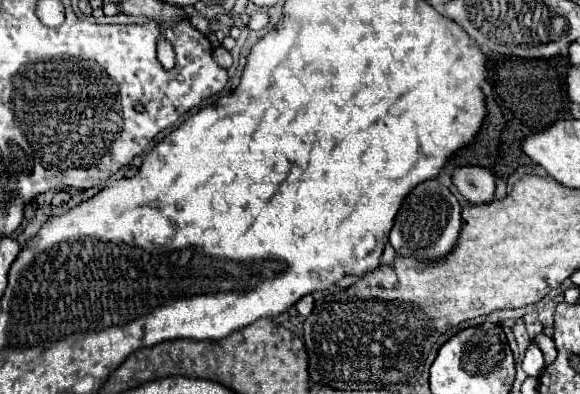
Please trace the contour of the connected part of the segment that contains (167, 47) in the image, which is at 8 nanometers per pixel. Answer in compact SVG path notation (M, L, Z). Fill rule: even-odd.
M160 37L157 45L157 58L166 70L170 70L175 65L175 53L169 41Z

